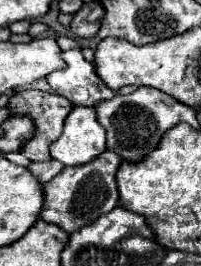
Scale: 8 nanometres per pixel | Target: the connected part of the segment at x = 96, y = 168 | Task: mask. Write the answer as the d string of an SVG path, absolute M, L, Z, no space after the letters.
M106 150L98 158L94 158L88 164L82 166L66 166L60 170L56 178L52 178L44 188L44 206L40 212L40 218L52 224L58 224L64 232L70 234L70 230L78 230L78 226L86 226L94 222L94 218L100 218L102 214L110 212L118 204L118 188L116 188L116 170L120 166L122 158Z

